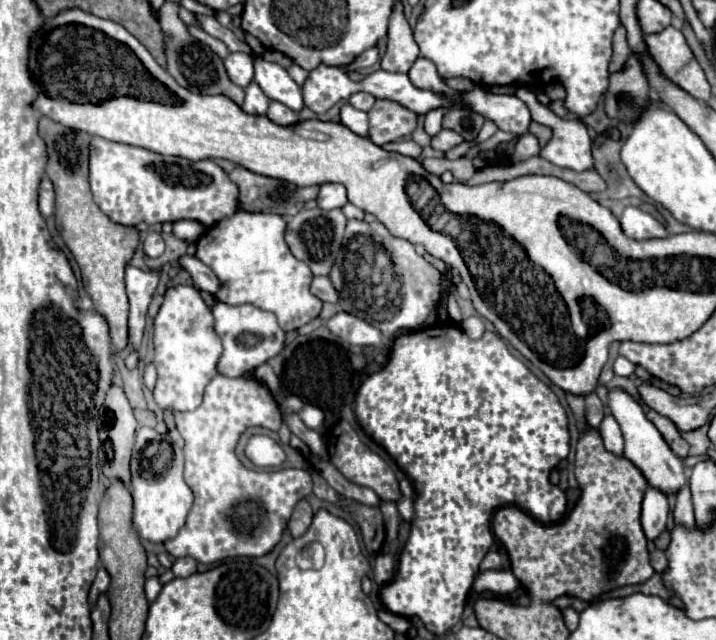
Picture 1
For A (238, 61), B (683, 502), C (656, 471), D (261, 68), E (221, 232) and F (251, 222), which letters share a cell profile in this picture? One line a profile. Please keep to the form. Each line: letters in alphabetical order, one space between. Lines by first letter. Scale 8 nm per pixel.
A
B
C
D
E F

